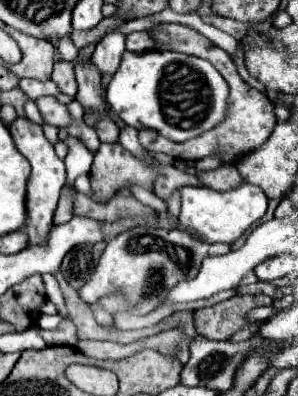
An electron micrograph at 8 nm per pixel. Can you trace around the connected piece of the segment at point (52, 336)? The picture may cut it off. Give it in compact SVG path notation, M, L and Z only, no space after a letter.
M62 320L60 326L56 330L42 330L40 326L34 324L34 328L40 332L40 336L50 344L50 346L76 346L78 344L78 336L76 336L76 326L72 324L72 320Z

